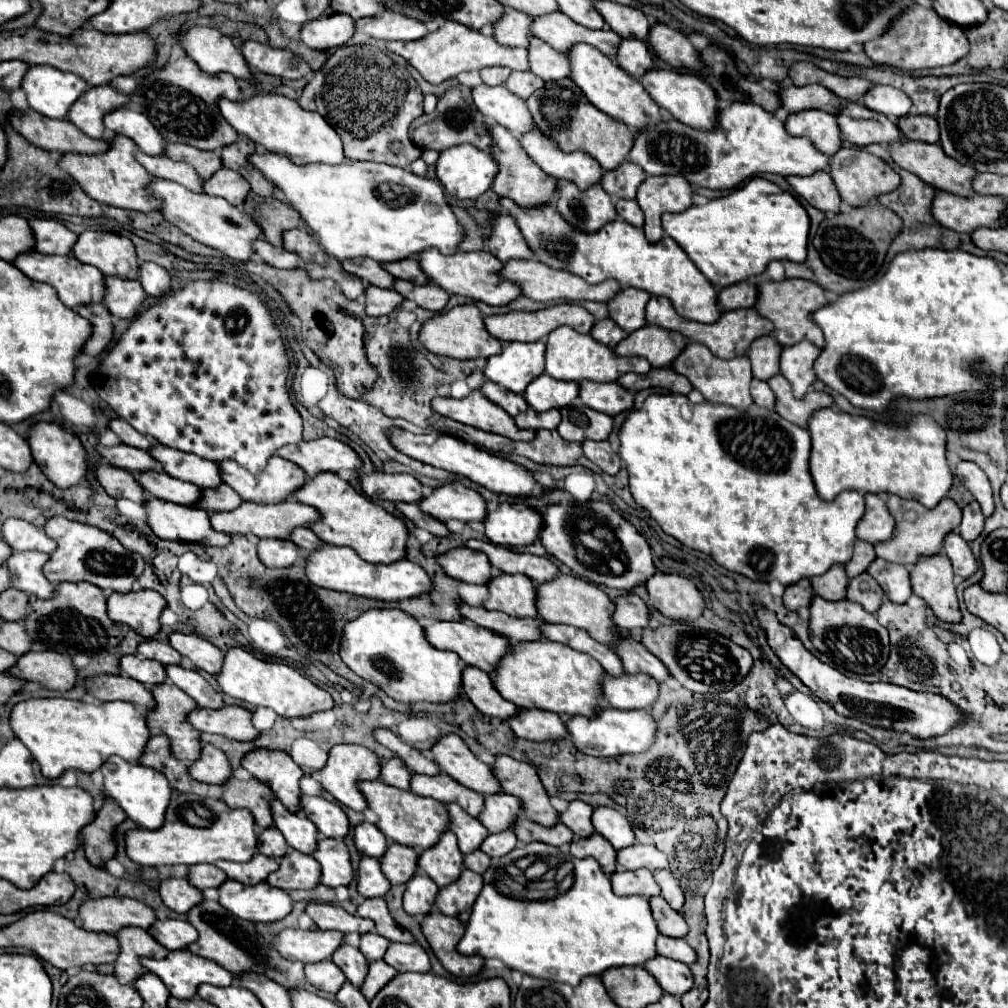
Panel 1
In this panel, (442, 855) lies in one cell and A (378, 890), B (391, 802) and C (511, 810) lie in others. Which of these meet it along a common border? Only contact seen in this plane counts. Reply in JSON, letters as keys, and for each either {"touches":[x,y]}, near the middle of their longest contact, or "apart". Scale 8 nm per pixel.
{"A":"apart","B":{"touches":[435,842]},"C":"apart"}

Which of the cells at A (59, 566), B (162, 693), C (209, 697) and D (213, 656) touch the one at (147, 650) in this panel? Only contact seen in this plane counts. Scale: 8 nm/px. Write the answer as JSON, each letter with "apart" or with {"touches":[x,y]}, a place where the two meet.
{"A":"apart","B":"apart","C":{"touches":[172,664]},"D":{"touches":[174,648]}}

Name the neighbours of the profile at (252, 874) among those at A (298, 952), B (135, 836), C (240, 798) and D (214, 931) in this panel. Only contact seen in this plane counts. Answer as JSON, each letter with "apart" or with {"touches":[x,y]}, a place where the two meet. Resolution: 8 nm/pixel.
{"A":"apart","B":{"touches":[235,861]},"C":"apart","D":"apart"}

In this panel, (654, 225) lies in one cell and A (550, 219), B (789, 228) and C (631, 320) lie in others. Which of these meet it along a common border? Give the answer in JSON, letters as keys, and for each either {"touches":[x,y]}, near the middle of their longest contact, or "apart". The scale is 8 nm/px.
{"A":{"touches":[649,240]},"B":{"touches":[671,212]},"C":"apart"}

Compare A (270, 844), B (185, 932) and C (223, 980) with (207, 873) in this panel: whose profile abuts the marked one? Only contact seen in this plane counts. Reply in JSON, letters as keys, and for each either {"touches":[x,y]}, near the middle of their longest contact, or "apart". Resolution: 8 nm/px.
{"A":"apart","B":"apart","C":"apart"}

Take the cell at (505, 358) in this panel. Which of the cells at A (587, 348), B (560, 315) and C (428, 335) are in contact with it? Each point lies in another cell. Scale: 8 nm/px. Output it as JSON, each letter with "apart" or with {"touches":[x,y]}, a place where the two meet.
{"A":{"touches":[543,355]},"B":{"touches":[523,341]},"C":{"touches":[496,354]}}

